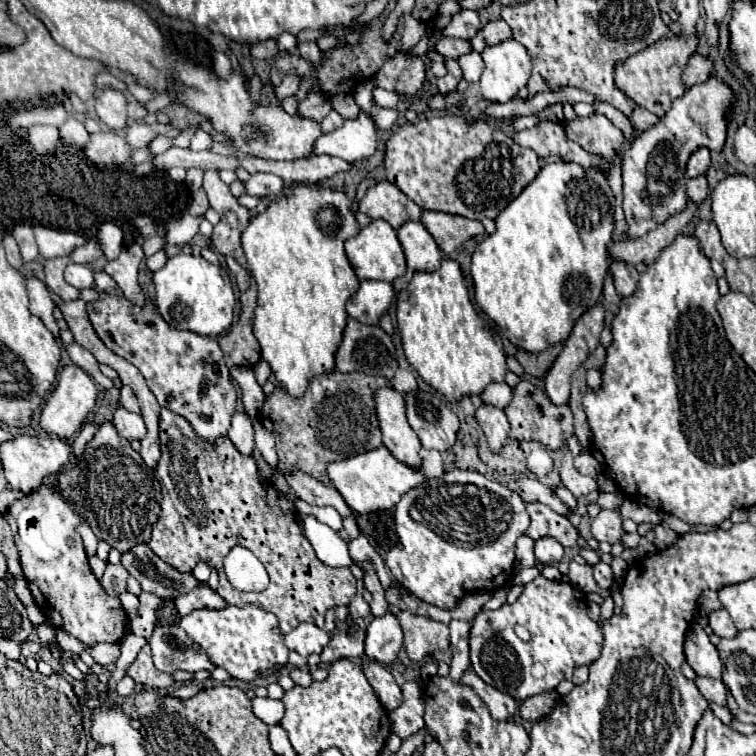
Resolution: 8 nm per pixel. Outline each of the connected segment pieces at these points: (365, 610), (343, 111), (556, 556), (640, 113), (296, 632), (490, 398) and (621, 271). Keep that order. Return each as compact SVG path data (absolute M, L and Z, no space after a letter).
M358 580L358 592L354 596L354 600L350 602L350 616L356 618L356 616L362 616L366 618L370 614L370 604L362 598L362 592L364 592L364 582Z
M346 94L346 96L332 96L330 102L332 102L332 108L334 108L342 118L356 118L358 112L360 112L358 104L354 102L354 98L352 98L350 94Z
M546 536L546 538L536 542L534 556L542 564L558 564L562 560L562 556L564 556L564 548L562 548L560 542L556 542L554 538Z
M636 108L634 112L632 112L632 124L634 124L634 128L638 130L638 132L644 132L644 130L650 130L654 124L658 124L658 116L654 116L652 112L646 112L646 108Z
M300 624L290 634L286 634L286 646L302 656L310 656L314 652L320 654L328 642L328 634L320 630L316 624Z
M494 382L480 394L480 398L486 404L492 404L496 408L504 408L512 398L512 390L510 390L510 386L506 382Z
M610 262L612 264L612 274L614 274L614 286L622 296L632 296L638 288L638 272L630 264L620 264L620 262Z

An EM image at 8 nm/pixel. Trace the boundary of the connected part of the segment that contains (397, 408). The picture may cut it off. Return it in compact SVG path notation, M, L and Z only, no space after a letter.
M380 388L374 394L376 412L380 420L384 446L392 452L396 460L410 468L420 468L420 440L418 434L410 428L404 410L404 398L394 388Z

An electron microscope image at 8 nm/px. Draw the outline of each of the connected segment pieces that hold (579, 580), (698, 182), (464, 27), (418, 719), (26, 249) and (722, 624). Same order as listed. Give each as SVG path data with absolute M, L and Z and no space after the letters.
M570 560L570 572L568 572L570 584L574 584L582 592L600 592L606 594L603 589L600 590L592 578L592 566L588 564L578 564L576 560Z
M696 176L692 180L688 180L686 184L686 194L688 194L688 200L694 202L694 204L702 204L704 198L708 196L708 182L704 176Z
M458 10L452 16L452 22L446 26L446 30L442 32L444 36L454 36L454 38L466 38L470 40L480 28L480 18L478 12L474 10Z
M406 680L402 686L402 694L404 694L404 702L400 708L396 708L390 714L390 722L392 722L392 730L406 740L408 736L416 734L420 728L424 728L424 702L420 696L420 686L416 680Z
M16 224L14 230L12 230L18 246L20 246L20 252L22 252L22 258L24 262L32 262L36 260L38 256L38 246L36 246L36 240L34 240L34 234L32 234L32 226L30 224Z
M724 608L710 612L710 628L714 630L714 634L718 634L722 638L734 638L738 632L730 614Z

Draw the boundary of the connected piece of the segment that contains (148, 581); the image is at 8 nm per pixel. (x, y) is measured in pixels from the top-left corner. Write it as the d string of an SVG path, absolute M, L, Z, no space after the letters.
M138 544L130 552L122 554L122 566L140 582L144 592L162 598L176 598L200 584L192 574L182 574L168 566L146 544Z

